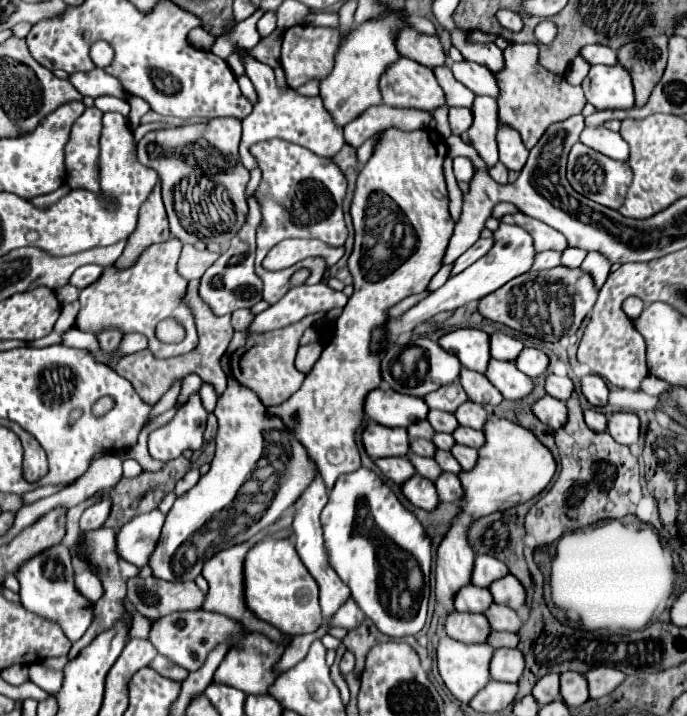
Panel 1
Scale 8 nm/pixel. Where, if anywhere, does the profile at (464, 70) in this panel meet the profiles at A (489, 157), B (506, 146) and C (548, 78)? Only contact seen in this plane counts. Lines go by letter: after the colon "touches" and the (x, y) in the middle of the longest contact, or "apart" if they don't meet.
A: touches (487, 95)
B: apart
C: touches (497, 85)

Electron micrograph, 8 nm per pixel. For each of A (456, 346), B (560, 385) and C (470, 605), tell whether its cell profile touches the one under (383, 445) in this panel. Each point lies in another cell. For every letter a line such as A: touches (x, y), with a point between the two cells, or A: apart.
A: apart
B: apart
C: apart

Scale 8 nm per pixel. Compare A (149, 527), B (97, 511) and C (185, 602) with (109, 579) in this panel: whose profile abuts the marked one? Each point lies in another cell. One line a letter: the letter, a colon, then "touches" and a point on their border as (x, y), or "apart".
A: touches (121, 556)
B: touches (93, 529)
C: touches (125, 584)

